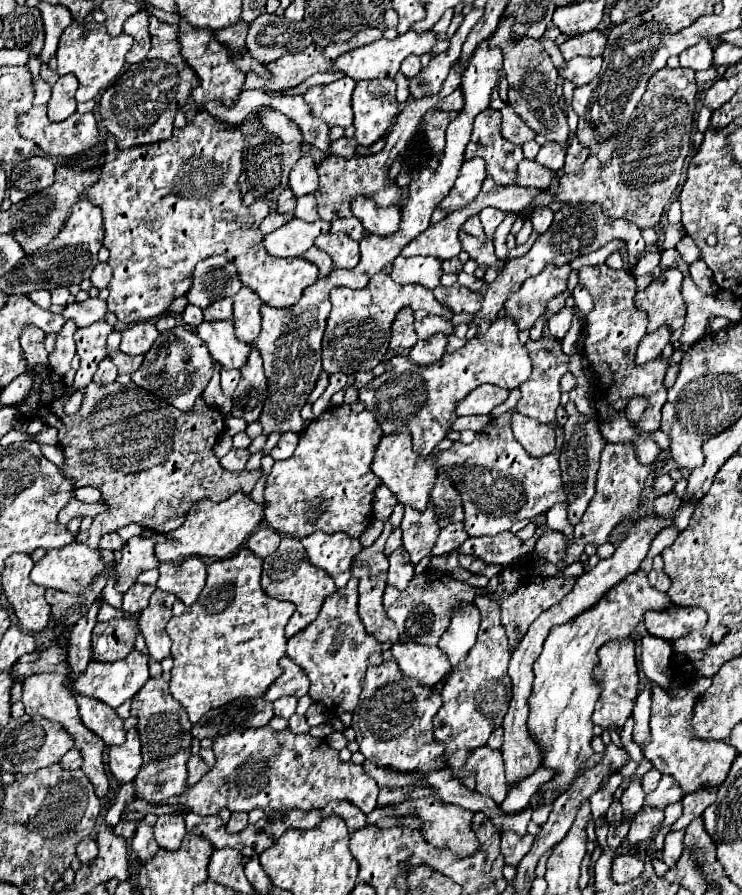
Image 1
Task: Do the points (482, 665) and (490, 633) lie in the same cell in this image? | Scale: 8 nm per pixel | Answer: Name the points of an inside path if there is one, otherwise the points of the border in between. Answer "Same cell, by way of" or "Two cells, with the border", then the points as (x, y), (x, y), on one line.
Same cell, by way of (490, 663)

